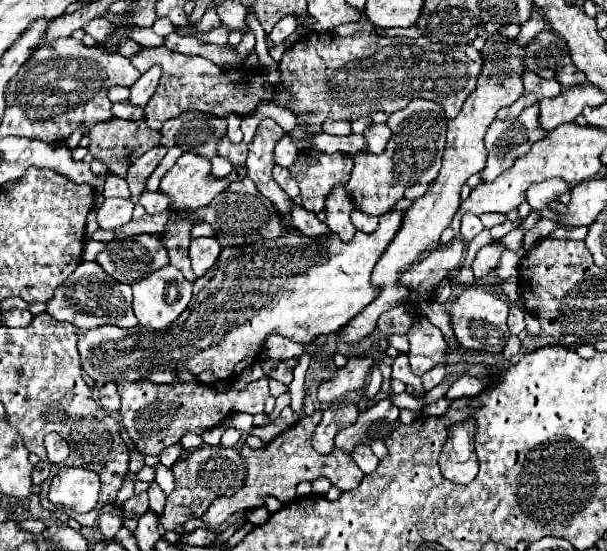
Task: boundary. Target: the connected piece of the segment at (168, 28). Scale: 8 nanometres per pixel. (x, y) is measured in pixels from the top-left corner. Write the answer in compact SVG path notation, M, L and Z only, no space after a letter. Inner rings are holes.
M166 17L158 18L154 25L152 26L152 30L156 32L156 34L160 36L167 36L173 32L173 23Z

